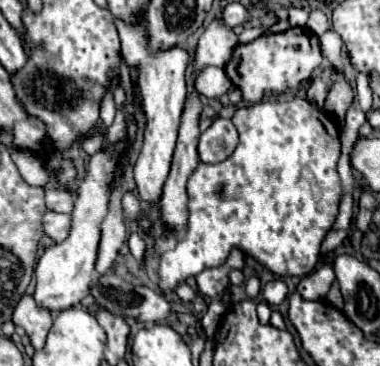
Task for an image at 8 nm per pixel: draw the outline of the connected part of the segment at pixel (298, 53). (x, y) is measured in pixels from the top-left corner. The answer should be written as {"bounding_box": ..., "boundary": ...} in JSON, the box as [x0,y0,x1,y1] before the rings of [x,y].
{"bounding_box":[225,27,322,104],"boundary":[[[291,27],[283,33],[261,35],[251,43],[239,43],[233,49],[229,63],[225,65],[225,73],[231,83],[241,91],[243,100],[254,104],[263,99],[268,91],[285,93],[297,89],[303,80],[311,77],[322,60],[317,35],[307,27]]]}

